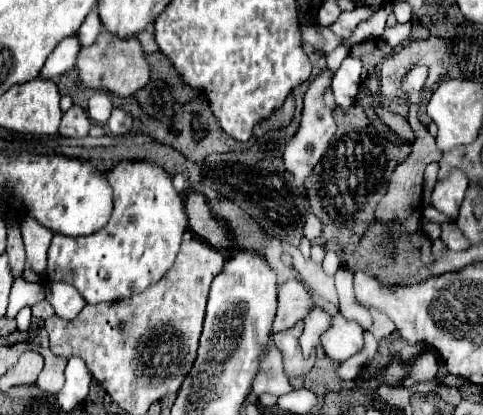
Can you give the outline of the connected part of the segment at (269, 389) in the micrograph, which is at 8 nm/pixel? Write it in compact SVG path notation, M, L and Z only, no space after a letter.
M275 346L269 348L269 354L263 358L261 370L253 382L253 392L257 396L261 394L273 394L273 396L281 396L291 392L293 386L287 382L287 378L281 374L281 354Z

